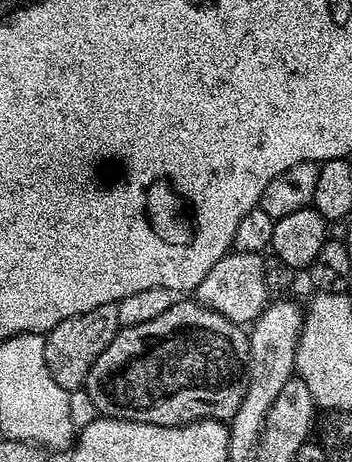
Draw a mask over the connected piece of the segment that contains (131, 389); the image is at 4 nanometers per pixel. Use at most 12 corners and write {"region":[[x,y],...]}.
{"region":[[195,299],[121,327],[100,416],[231,421],[249,333]]}

